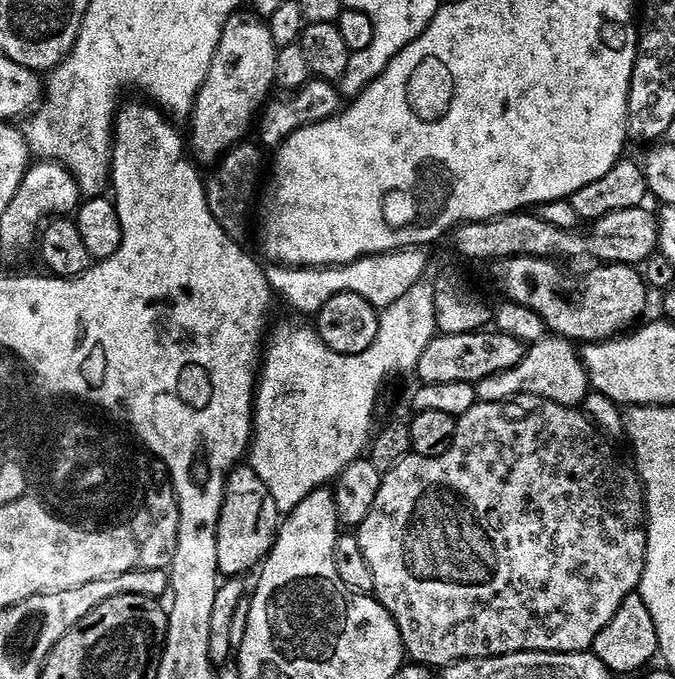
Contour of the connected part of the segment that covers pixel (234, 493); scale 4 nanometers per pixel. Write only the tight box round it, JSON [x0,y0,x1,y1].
[214,466,282,578]

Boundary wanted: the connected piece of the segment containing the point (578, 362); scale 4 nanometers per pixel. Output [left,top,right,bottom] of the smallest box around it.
[476,336,590,408]

